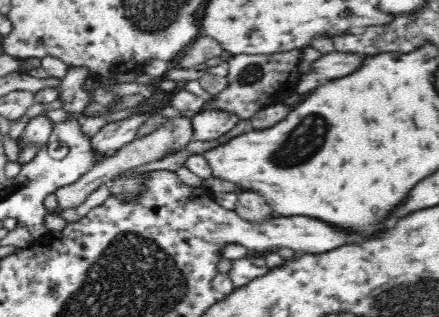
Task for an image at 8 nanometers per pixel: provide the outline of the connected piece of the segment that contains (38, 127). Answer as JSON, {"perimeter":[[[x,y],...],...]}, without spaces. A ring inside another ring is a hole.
{"perimeter":[[[44,114],[37,115],[28,122],[25,134],[21,136],[21,140],[23,141],[19,144],[21,147],[20,163],[30,162],[40,148],[48,142],[53,124],[54,122]]]}

